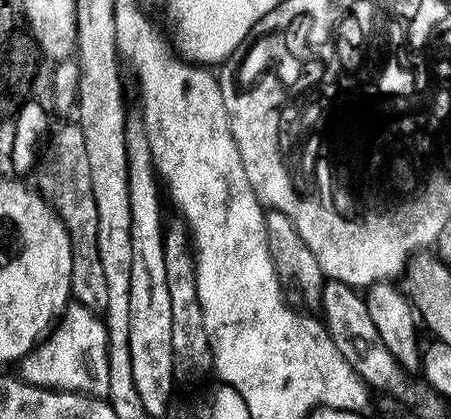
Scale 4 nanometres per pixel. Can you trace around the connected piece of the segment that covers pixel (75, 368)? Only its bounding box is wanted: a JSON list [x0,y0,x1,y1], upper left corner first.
[19,310,110,400]

